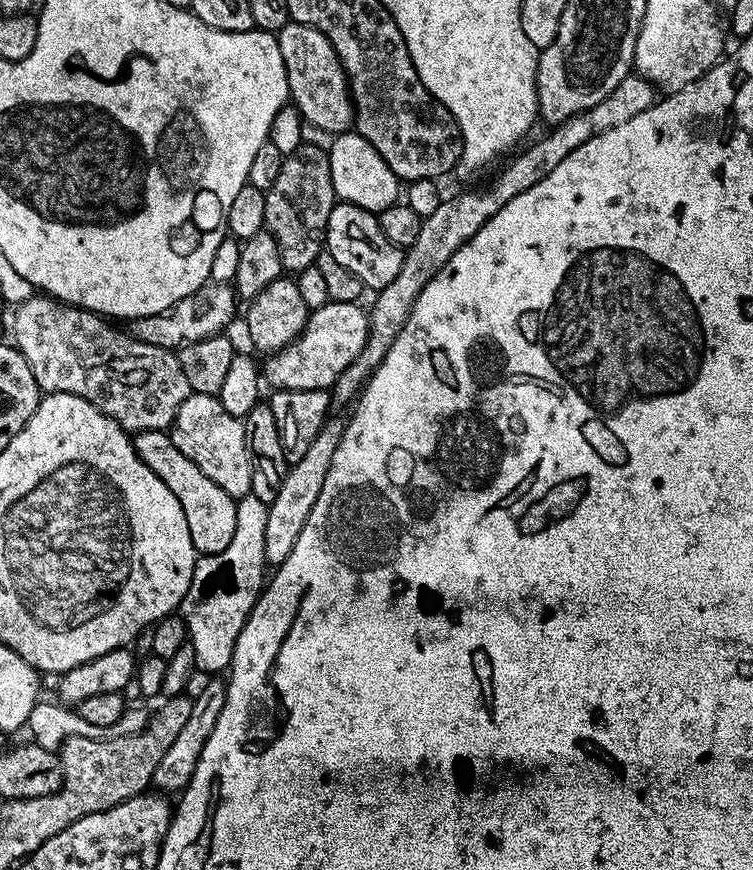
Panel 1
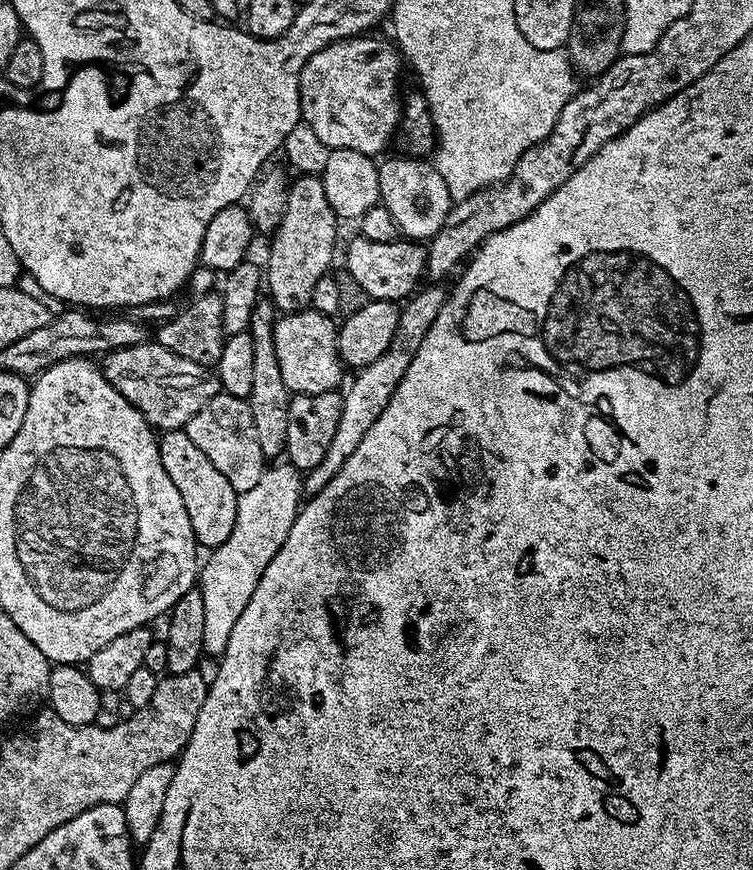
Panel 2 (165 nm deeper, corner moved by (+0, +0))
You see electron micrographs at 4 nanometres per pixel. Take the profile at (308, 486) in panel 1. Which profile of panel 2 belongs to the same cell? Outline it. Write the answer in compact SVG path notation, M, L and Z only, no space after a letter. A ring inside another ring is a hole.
M440 286L421 287L408 297L406 303L401 307L400 317L398 318L398 330L394 330L394 342L375 362L370 362L370 366L359 369L352 380L352 385L348 389L343 389L342 395L342 418L338 418L338 430L334 430L334 438L330 442L330 447L326 449L326 454L322 457L322 462L314 466L309 472L303 473L302 492L305 497L317 496L346 466L350 459L350 454L358 450L358 442L362 442L366 430L378 422L378 414L386 410L390 398L394 398L394 390L406 378L406 370L410 370L410 362L414 362L414 354L422 346L422 338L426 338L426 330L434 326L434 318L438 318L438 310L442 310L446 299L445 289Z

